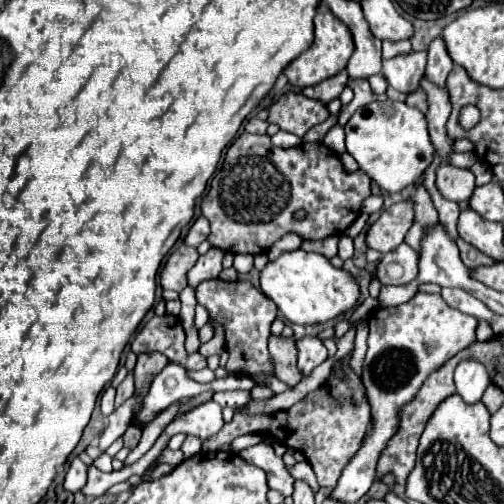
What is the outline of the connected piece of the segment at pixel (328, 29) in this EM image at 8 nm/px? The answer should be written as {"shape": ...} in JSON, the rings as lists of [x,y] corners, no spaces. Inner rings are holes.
{"shape":[[[321,1],[317,11],[315,11],[315,39],[311,43],[311,47],[307,51],[303,51],[297,59],[293,59],[287,67],[285,67],[285,77],[289,79],[289,83],[297,89],[309,87],[309,85],[317,85],[329,77],[333,77],[335,73],[339,73],[341,69],[347,67],[347,61],[353,53],[353,39],[349,33],[349,27],[337,19],[331,9]]]}

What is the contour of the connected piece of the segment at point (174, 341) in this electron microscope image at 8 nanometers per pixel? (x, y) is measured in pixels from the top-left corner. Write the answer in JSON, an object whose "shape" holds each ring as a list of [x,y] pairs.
{"shape":[[[163,315],[163,317],[151,317],[145,323],[145,327],[135,335],[131,343],[131,351],[137,355],[159,351],[169,361],[177,361],[185,369],[207,367],[205,357],[199,353],[187,355],[183,343],[185,343],[185,331],[181,319],[175,315]]]}

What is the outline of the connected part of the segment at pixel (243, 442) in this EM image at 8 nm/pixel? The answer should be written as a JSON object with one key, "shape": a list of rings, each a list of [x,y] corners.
{"shape":[[[249,433],[249,435],[241,435],[241,437],[237,437],[237,439],[233,439],[231,441],[231,445],[233,445],[233,453],[241,453],[243,449],[247,449],[247,447],[251,447],[251,445],[257,445],[257,443],[261,443],[263,441],[263,435],[261,433]]]}

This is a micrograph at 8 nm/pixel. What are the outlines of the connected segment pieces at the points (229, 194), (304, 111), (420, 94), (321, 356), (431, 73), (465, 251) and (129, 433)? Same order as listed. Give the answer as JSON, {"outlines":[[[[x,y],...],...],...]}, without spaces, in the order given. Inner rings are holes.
{"outlines":[[[[241,133],[227,149],[221,169],[213,175],[209,193],[201,199],[201,213],[211,223],[207,241],[229,253],[257,255],[291,231],[303,239],[343,233],[357,219],[363,199],[371,195],[369,183],[365,171],[347,173],[339,155],[323,143],[281,149],[271,143],[269,135]],[[297,209],[307,211],[303,221],[295,219]]],[[[287,91],[269,107],[267,123],[277,123],[283,131],[303,137],[311,127],[323,123],[327,117],[329,111],[319,99]]],[[[417,89],[417,91],[413,91],[413,93],[407,93],[405,103],[421,109],[421,113],[427,111],[427,97],[425,97],[425,91],[421,91],[421,89]]],[[[317,337],[299,339],[297,341],[297,349],[299,349],[297,367],[303,373],[303,377],[307,377],[317,365],[321,365],[327,359],[327,349]]],[[[435,37],[427,49],[427,79],[445,87],[445,79],[453,69],[453,61],[445,49],[445,41]]],[[[461,237],[457,239],[457,245],[459,245],[459,251],[461,251],[461,261],[463,261],[467,267],[475,269],[475,267],[479,267],[479,265],[491,265],[491,263],[493,263],[491,257],[485,257],[485,253],[481,253],[479,249],[473,249],[473,245],[461,241]]],[[[130,425],[123,435],[124,447],[134,449],[138,445],[141,435],[142,430],[138,426]]]]}

